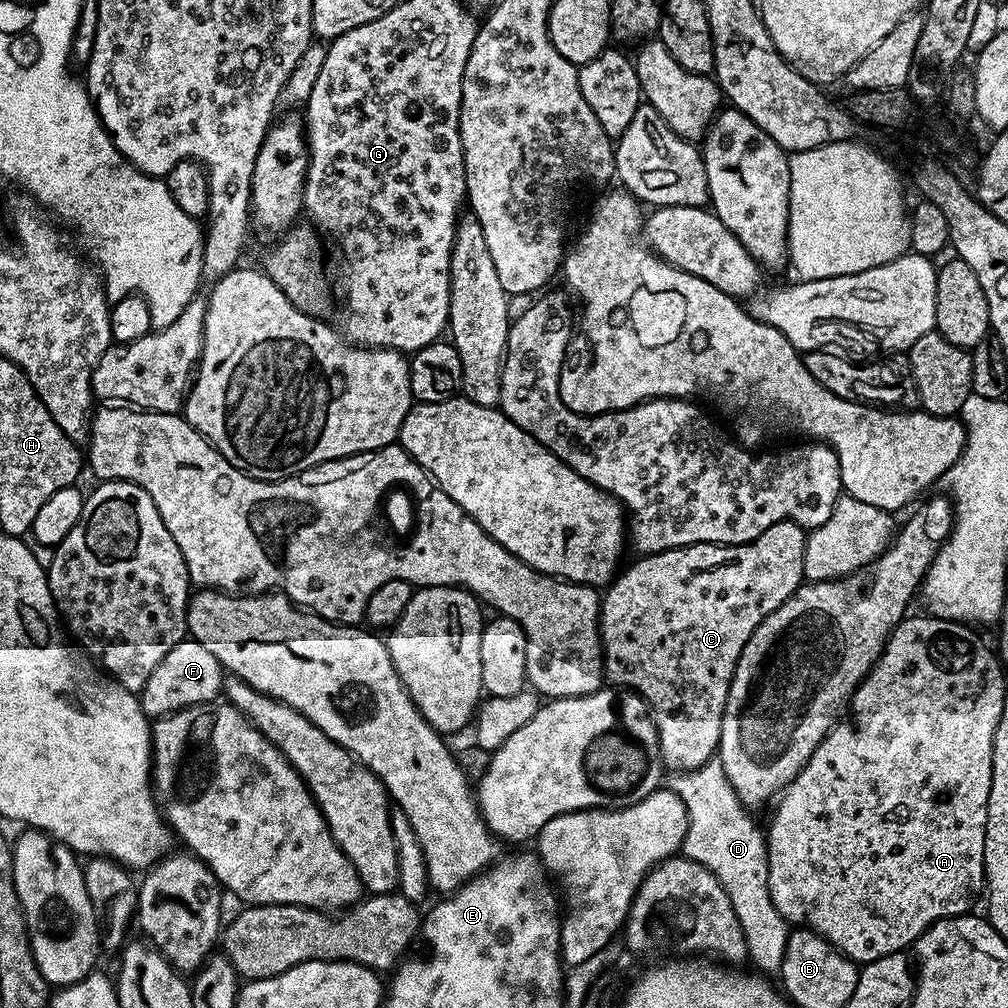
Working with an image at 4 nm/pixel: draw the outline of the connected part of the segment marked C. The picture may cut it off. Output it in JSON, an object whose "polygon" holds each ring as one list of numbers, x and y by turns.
{"polygon":[[783,520,758,534,758,538,748,544,690,544,686,548,671,548,665,552,653,552,651,556,640,556,630,568,625,567,607,585,600,602,600,644,604,654,604,675,609,685,637,692,648,704,648,711,656,723,660,759,665,769,672,768,673,773,689,772,717,755,722,734,722,714,726,710,726,698,730,694,730,682,734,678,738,658,746,642,750,642,750,634,758,630,758,626,771,612,786,603,805,579,805,539,805,529,792,520]]}

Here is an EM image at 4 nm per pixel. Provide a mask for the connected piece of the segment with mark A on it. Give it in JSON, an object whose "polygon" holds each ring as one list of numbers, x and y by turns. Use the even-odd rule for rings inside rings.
{"polygon":[[923,614,900,621,888,635,884,649,873,664,864,681,856,687,850,701,852,728,833,726,828,737,814,750,806,766,788,787,779,793,772,812,772,821,766,824,768,846,768,885,770,898,789,925,803,926,817,932,832,944,843,956,863,966,886,954,904,952,915,945,923,932,927,932,937,920,947,916,963,916,976,900,976,895,986,888,984,878,984,835,988,817,988,799,992,781,992,746,999,718,1002,716,1004,672,997,653,992,652,975,636,969,625,958,620,944,620,940,616]]}

